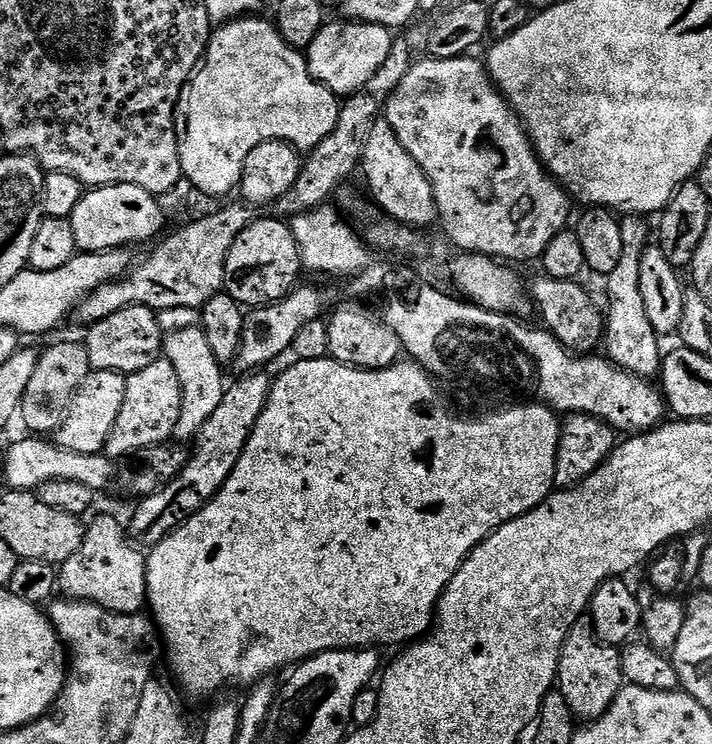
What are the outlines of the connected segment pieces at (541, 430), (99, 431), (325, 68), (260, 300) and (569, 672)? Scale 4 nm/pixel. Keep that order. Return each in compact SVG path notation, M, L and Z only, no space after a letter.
M331 358L314 362L296 360L280 377L272 380L266 406L224 485L213 500L203 504L167 538L151 545L146 556L146 604L166 652L168 648L175 683L185 693L215 697L215 692L227 684L255 685L271 677L271 672L295 666L320 652L380 644L404 646L415 641L429 629L440 595L465 558L494 530L522 514L533 512L549 496L556 483L556 455L562 423L553 409L535 402L521 408L504 408L501 412L484 412L481 416L463 416L444 401L435 383L437 381L422 365L408 358L378 370L346 366Z
M97 372L88 373L88 377L81 382L80 388L72 396L72 403L61 422L60 427L54 432L55 443L61 444L66 450L74 450L78 454L101 454L106 442L110 438L110 430L114 430L114 422L118 422L118 413L122 410L122 402L126 399L126 376L122 372Z
M343 22L344 24L325 23L324 28L314 38L314 42L306 49L306 59L310 74L320 84L325 84L337 98L354 95L386 62L386 54L390 54L393 33L381 24L361 24L359 22Z
M253 219L252 223L238 234L238 238L234 238L234 246L230 246L230 254L226 258L224 291L248 310L277 304L301 283L302 265L298 242L294 242L291 227L283 219L271 219Z
M577 622L568 631L566 642L562 646L562 654L558 662L556 678L558 691L566 700L566 706L572 711L573 717L580 722L591 722L611 704L612 699L618 695L620 689L625 687L626 681L622 674L620 662L621 649L615 644L604 644L597 638L596 632L587 623Z

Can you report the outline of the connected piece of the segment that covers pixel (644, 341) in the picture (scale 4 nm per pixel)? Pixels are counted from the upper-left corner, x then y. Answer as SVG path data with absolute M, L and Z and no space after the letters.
M625 215L620 220L622 226L622 258L618 258L618 270L614 270L606 277L606 284L608 284L608 312L606 308L606 331L602 341L602 348L607 359L617 364L622 370L626 370L635 376L652 378L660 370L662 347L660 348L661 341L657 337L654 326L650 326L650 318L646 318L646 308L642 306L642 294L638 291L638 262L642 258L644 249L649 247L650 244L650 240L648 240L648 222L645 217L630 215Z

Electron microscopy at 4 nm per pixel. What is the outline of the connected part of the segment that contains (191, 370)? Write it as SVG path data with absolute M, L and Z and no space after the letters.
M199 325L186 327L184 330L169 332L165 335L163 357L171 362L174 370L178 370L178 380L182 385L182 407L179 411L178 423L174 426L173 437L180 442L191 441L211 414L218 410L222 402L222 394L226 387L223 367L217 362L210 342Z

